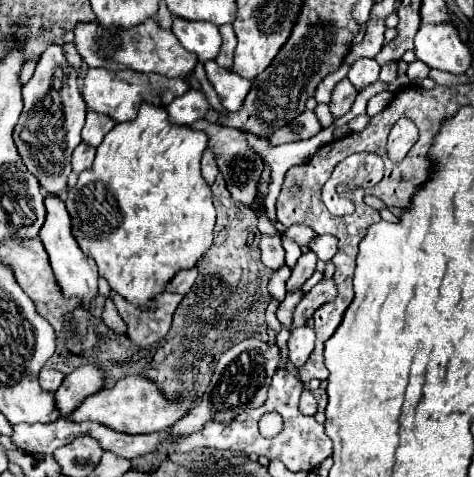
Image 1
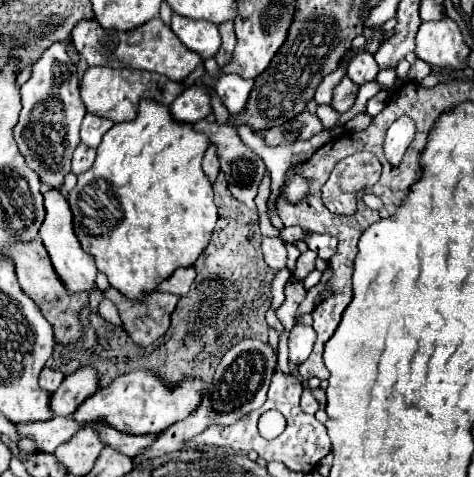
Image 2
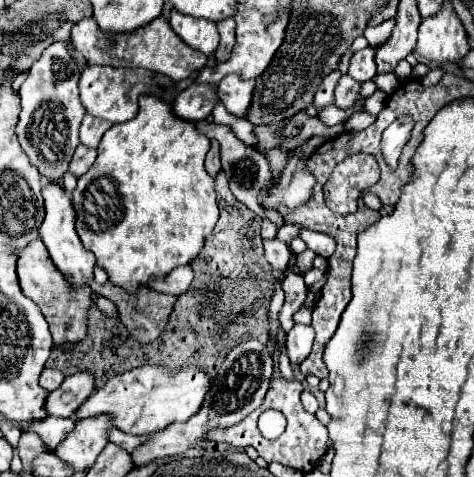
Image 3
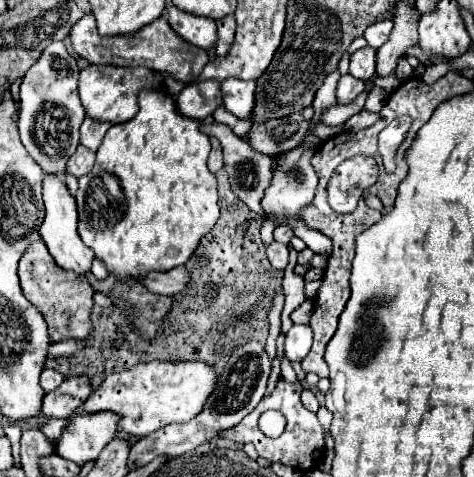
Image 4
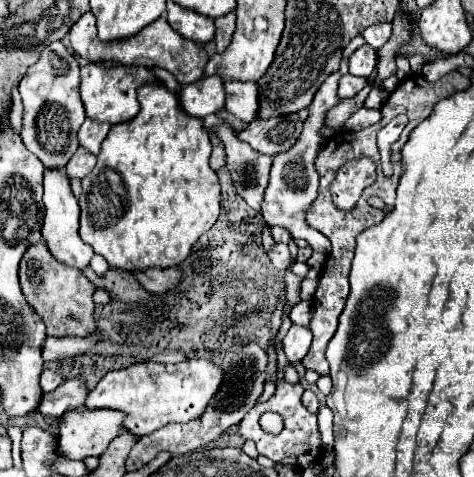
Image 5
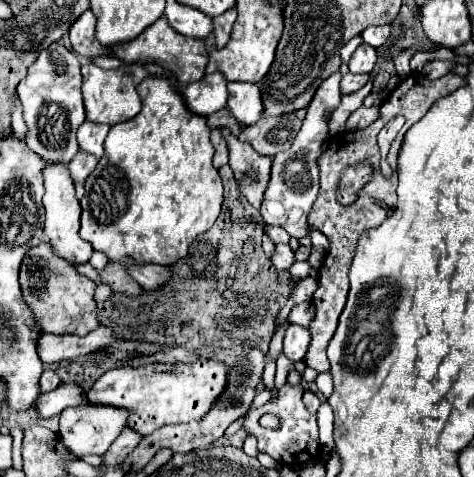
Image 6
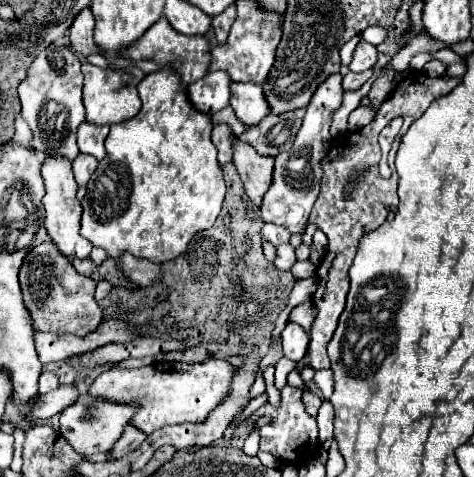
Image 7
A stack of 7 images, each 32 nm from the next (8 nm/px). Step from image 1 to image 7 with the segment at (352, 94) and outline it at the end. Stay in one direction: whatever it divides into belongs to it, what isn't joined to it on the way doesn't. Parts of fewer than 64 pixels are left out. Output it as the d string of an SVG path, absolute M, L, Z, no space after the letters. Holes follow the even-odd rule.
M372 68L370 70L366 70L366 72L360 72L360 74L346 74L344 76L344 80L342 80L342 86L344 86L344 90L356 90L356 88L360 88L370 76L372 76Z

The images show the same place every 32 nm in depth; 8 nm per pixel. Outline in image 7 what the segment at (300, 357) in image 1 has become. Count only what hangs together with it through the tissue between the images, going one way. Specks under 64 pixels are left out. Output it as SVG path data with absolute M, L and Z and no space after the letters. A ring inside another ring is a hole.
M288 322L284 332L282 332L282 348L284 348L284 356L300 362L302 356L308 350L308 336L302 330L302 326L298 326L296 322Z

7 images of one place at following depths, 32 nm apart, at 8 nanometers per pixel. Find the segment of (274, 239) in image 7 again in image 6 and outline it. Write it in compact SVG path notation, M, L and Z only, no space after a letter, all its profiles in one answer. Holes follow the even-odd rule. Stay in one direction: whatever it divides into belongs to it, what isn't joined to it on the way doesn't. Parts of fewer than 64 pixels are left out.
M266 224L266 226L264 226L264 234L266 234L274 244L280 244L280 242L288 242L288 240L290 240L290 234L288 234L284 228L280 228L280 226L270 226L270 224Z

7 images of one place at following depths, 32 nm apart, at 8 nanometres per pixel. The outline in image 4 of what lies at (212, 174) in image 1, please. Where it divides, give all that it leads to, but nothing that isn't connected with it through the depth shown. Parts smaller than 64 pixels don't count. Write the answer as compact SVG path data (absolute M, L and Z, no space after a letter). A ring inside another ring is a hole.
M214 136L210 138L212 142L212 152L210 152L210 158L208 158L208 168L210 172L218 172L222 166L224 166L224 160L222 160L222 146L220 146L220 140L216 140Z

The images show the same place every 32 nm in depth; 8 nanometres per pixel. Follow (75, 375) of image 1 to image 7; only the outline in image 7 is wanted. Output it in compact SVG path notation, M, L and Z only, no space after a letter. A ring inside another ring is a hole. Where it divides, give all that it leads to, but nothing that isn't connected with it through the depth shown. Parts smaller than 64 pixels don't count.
M60 386L44 396L38 396L36 402L30 406L28 414L26 414L26 420L28 422L34 422L34 420L48 420L56 414L60 414L66 406L70 406L74 400L78 398L78 392L76 388L72 386Z

